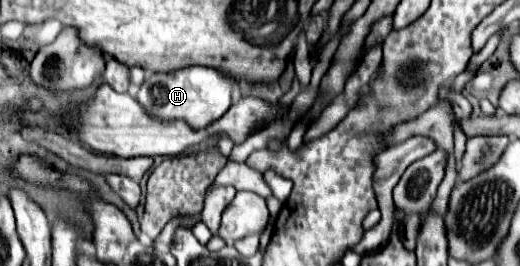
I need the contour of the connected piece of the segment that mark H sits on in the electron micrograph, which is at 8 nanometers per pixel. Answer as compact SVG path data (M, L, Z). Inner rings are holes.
M191 66L183 68L177 74L151 74L143 86L139 88L135 100L143 104L145 112L161 120L187 120L191 128L199 130L209 126L211 122L219 120L233 102L233 88L237 86L235 80L229 80L221 72L205 66Z

